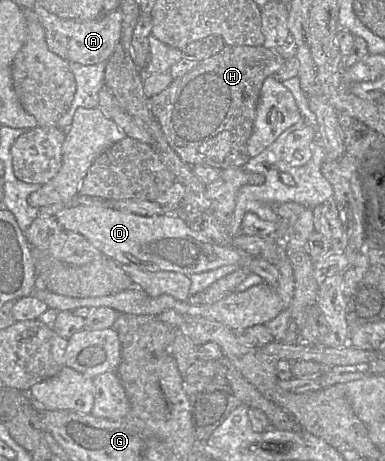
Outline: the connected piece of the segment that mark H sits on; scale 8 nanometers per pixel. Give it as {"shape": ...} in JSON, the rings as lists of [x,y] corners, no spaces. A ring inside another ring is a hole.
{"shape":[[[225,46],[218,54],[213,55],[205,60],[200,61],[198,66],[194,68],[192,71],[189,73],[185,74],[182,77],[174,79],[174,81],[170,84],[168,88],[160,92],[159,94],[153,96],[150,98],[151,101],[151,109],[158,120],[161,129],[169,143],[169,145],[172,147],[172,149],[179,155],[179,157],[189,164],[190,166],[195,166],[195,165],[201,165],[201,166],[208,166],[208,167],[213,167],[213,168],[219,168],[219,169],[227,169],[227,168],[232,168],[232,167],[244,167],[245,164],[250,160],[250,156],[248,153],[248,140],[252,134],[253,131],[253,124],[256,116],[256,108],[257,104],[259,101],[260,97],[260,91],[263,85],[264,80],[269,77],[273,76],[278,72],[278,70],[283,66],[285,63],[285,59],[283,59],[276,51],[275,49],[268,49],[264,46],[256,46],[256,47],[251,47],[251,46]],[[223,131],[229,131],[233,138],[232,138],[232,145],[231,145],[231,150],[229,154],[225,157],[224,160],[222,161],[216,161],[211,159],[210,157],[207,157],[203,154],[200,153],[199,147],[209,139],[215,137],[219,133]]]}

